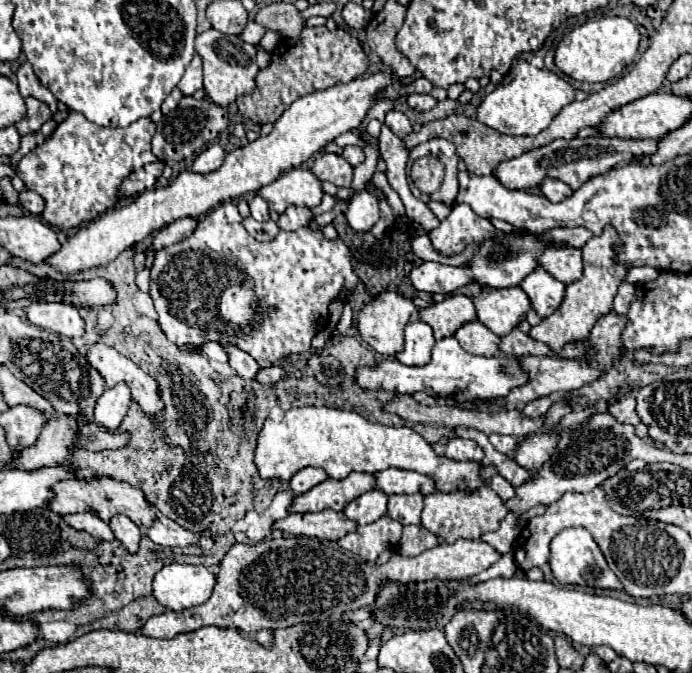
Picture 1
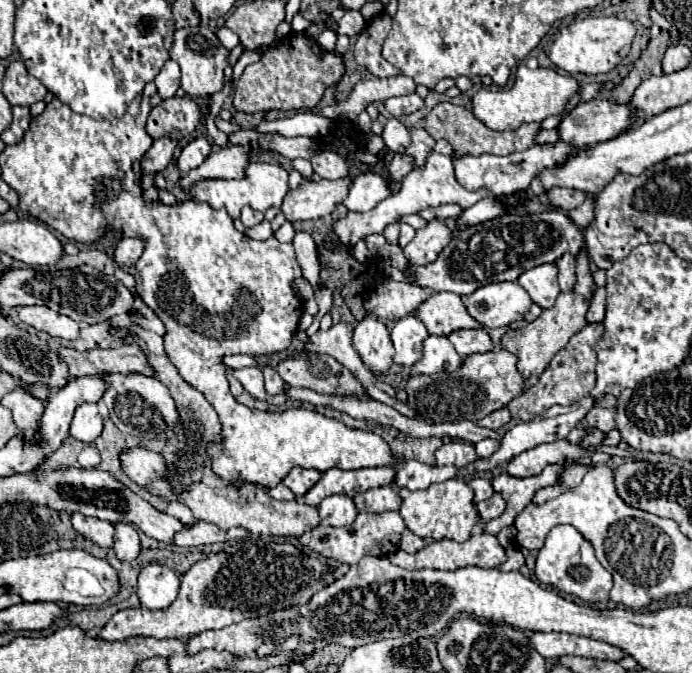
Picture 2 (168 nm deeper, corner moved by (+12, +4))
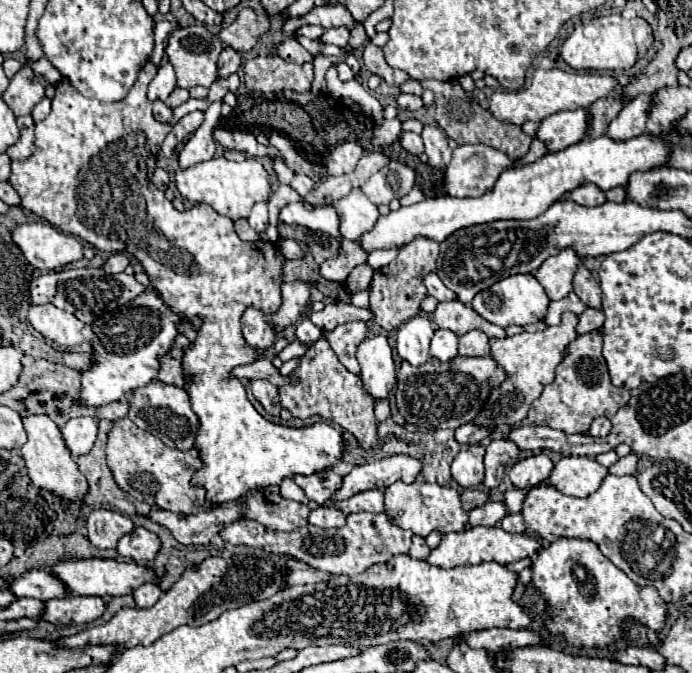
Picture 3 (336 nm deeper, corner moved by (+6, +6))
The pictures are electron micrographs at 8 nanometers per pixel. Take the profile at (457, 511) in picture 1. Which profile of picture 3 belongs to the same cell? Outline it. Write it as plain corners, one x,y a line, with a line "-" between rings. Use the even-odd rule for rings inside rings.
396,481
386,487
386,497
384,497
384,513
388,515
390,523
410,529
414,535
426,537
430,531
438,529
440,533
450,533
450,531
464,531
468,525
468,513
462,509
460,503
460,493
452,487
440,487
424,481
414,481
414,483
402,483

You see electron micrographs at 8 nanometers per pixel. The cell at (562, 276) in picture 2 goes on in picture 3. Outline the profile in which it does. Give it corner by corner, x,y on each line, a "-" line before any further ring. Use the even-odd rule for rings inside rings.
582,265
578,271
576,271
576,277
574,277
574,293
582,299
582,303
586,303
588,307
592,309
598,309
600,307
600,301
602,301
602,289
598,285
598,281
590,275
590,271

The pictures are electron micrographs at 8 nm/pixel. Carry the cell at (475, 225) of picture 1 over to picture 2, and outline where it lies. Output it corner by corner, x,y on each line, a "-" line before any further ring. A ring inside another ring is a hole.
432,219
424,229
416,231
416,237
404,247
404,255
414,265
428,265
436,261
440,251
450,243
452,231
444,219

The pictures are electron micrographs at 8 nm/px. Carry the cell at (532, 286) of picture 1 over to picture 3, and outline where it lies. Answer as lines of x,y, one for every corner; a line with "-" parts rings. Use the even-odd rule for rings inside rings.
562,249
558,255
548,257
534,275
546,289
546,295
556,301
572,291
572,279
578,265
582,265
582,257
578,257
574,249

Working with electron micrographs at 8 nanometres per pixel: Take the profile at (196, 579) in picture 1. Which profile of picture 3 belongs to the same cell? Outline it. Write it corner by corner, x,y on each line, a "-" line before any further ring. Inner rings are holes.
144,583
144,585
140,585
134,591
132,597
134,597
134,601
136,601
138,607
148,609
148,607
152,607
160,599
160,595
162,595
162,591
160,591
160,587
156,583

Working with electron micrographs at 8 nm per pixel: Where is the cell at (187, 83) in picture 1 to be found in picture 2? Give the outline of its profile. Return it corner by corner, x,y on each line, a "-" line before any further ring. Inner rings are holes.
166,61
166,65
162,67
162,71
158,73
158,77
154,79
158,93
162,99
170,99
176,95
178,87
180,87
180,65
176,61

